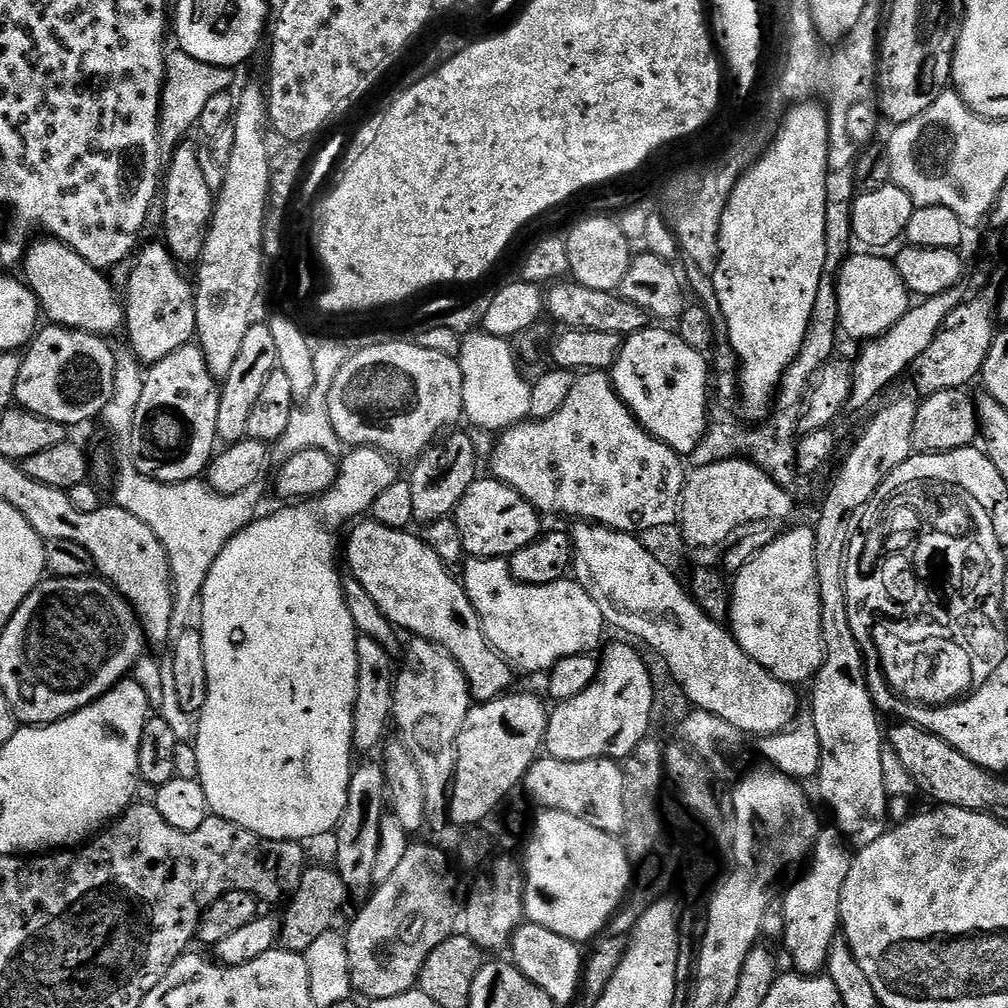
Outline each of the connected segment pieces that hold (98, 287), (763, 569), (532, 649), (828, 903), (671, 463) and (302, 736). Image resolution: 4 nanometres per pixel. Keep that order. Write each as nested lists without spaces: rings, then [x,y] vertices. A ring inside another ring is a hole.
[[[55,238],[37,239],[24,253],[22,261],[23,279],[29,288],[36,295],[36,301],[39,302],[43,315],[48,316],[53,325],[62,328],[77,328],[79,332],[92,332],[95,336],[111,337],[111,332],[116,332],[125,327],[126,308],[116,297],[116,292],[112,289],[112,284],[107,280],[105,273],[99,268],[95,268],[86,258],[82,258],[76,253],[74,248],[68,244],[63,244],[61,240]]]
[[[808,526],[808,528],[792,528],[785,536],[777,535],[774,540],[765,546],[743,569],[735,573],[732,589],[732,611],[730,613],[730,631],[736,640],[742,646],[742,650],[746,650],[746,654],[750,654],[750,658],[754,658],[754,662],[758,662],[758,666],[762,666],[770,674],[774,674],[774,678],[778,678],[783,684],[799,686],[800,683],[811,681],[815,677],[816,671],[822,666],[824,661],[824,643],[822,642],[822,610],[820,609],[820,595],[818,594],[818,578],[816,577],[816,529]]]
[[[472,558],[463,565],[462,583],[484,629],[484,639],[513,669],[524,672],[551,670],[562,658],[591,653],[600,644],[606,625],[594,598],[575,579],[553,584],[520,584],[512,577],[507,559]]]
[[[831,831],[820,832],[812,846],[810,863],[799,878],[787,885],[782,896],[782,943],[796,967],[793,969],[803,976],[815,976],[827,969],[830,946],[841,931],[842,886],[846,886],[846,874],[850,874],[853,853],[848,852],[845,837],[839,831]]]
[[[607,371],[586,372],[576,377],[574,390],[570,390],[570,398],[566,398],[562,410],[545,420],[532,420],[522,424],[516,424],[512,428],[499,433],[496,449],[492,452],[492,472],[491,475],[503,484],[508,484],[522,498],[526,498],[535,506],[536,511],[541,514],[547,512],[561,512],[564,516],[576,516],[577,521],[601,524],[607,528],[613,528],[619,532],[631,532],[641,534],[646,530],[651,530],[656,526],[666,526],[677,523],[680,514],[680,495],[684,492],[684,482],[686,479],[685,461],[677,454],[673,448],[666,446],[658,438],[654,438],[636,420],[627,406],[622,402],[622,398],[617,394],[616,387],[612,385],[611,375]]]
[[[352,448],[345,451],[338,464],[336,481],[334,486],[330,486],[330,490],[303,502],[280,506],[284,508],[253,520],[237,536],[230,538],[230,542],[226,542],[222,554],[218,554],[214,566],[210,566],[210,574],[206,578],[206,586],[198,605],[198,627],[202,634],[202,650],[206,650],[206,682],[209,684],[206,706],[198,713],[198,719],[195,721],[194,743],[198,754],[199,781],[208,799],[209,809],[224,820],[250,830],[253,837],[262,840],[305,842],[304,840],[312,840],[315,836],[324,836],[327,832],[329,835],[340,823],[348,805],[348,788],[352,785],[354,771],[352,731],[358,690],[358,631],[347,610],[341,573],[336,573],[336,528],[342,527],[343,524],[351,525],[357,518],[363,517],[371,509],[374,498],[378,498],[382,490],[394,486],[398,479],[396,467],[398,464],[393,457],[376,448]]]

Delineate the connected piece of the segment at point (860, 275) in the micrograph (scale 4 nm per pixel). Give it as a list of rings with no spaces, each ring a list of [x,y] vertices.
[[[864,254],[868,256],[849,255],[840,265],[836,281],[836,297],[840,311],[840,330],[845,337],[857,342],[865,342],[881,337],[891,330],[900,318],[907,314],[910,307],[910,293],[902,282],[895,263],[891,259],[883,260],[880,254]]]

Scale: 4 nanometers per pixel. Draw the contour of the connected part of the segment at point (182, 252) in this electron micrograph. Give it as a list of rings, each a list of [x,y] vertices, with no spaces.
[[[181,142],[171,149],[166,160],[166,171],[162,176],[162,200],[164,196],[164,237],[163,243],[172,254],[173,261],[181,265],[195,265],[204,249],[208,226],[212,222],[214,194],[207,184],[201,163],[198,162],[197,145]]]

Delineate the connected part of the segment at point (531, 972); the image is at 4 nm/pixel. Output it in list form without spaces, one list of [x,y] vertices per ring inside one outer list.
[[[531,922],[521,924],[520,928],[510,941],[511,963],[516,965],[516,969],[530,982],[534,982],[546,994],[550,994],[553,1005],[571,1005],[575,1001],[582,987],[582,956],[580,960],[581,945],[575,940],[567,940],[554,930],[546,930],[546,926],[538,926]]]

